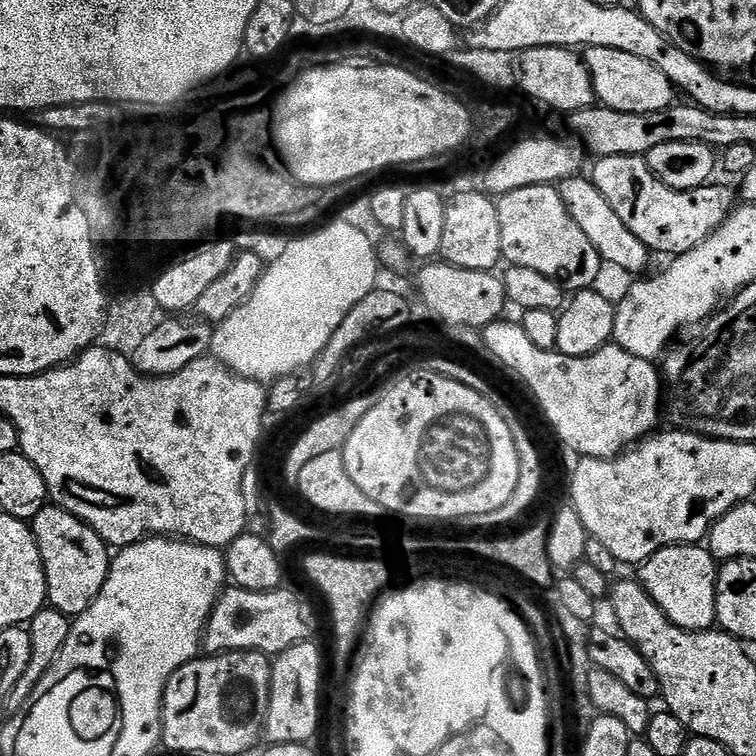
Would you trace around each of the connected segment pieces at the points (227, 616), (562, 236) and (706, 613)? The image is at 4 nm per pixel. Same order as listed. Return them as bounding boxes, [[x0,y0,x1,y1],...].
[[202,586,316,658],[498,184,602,290],[638,544,717,632]]

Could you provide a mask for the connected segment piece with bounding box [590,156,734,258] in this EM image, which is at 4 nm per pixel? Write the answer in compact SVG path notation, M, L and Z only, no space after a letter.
M601 156L595 163L592 172L590 171L592 184L598 186L598 190L602 190L602 198L606 198L606 202L610 202L610 206L614 206L614 214L618 214L618 218L622 218L622 223L629 228L630 234L634 234L634 238L638 238L638 242L645 244L649 253L665 252L668 258L686 254L690 250L694 250L694 246L706 242L706 238L710 238L712 232L718 231L734 211L733 189L731 192L730 189L716 184L717 182L709 182L703 188L679 192L658 179L650 170L647 159L643 156Z

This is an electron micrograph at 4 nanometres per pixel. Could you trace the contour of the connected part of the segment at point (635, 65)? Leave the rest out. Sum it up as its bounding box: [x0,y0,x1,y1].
[582,46,672,114]

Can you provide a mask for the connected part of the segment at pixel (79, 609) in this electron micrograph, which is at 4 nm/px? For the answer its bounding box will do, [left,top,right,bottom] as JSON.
[30,506,110,618]

